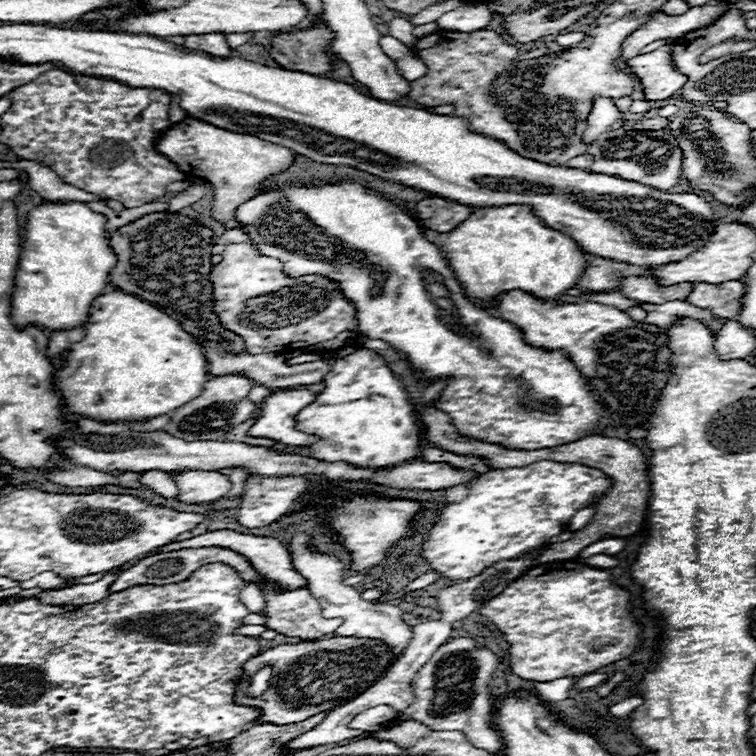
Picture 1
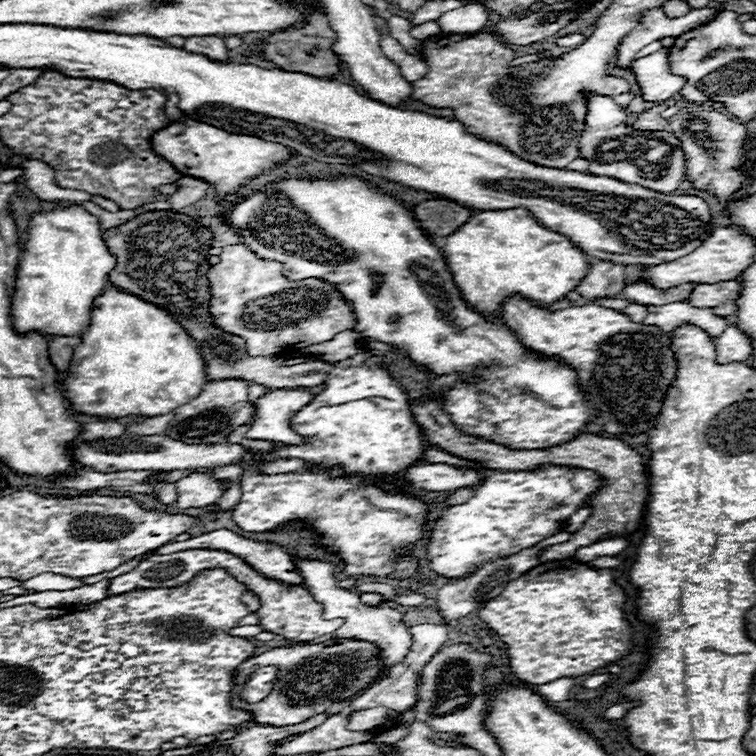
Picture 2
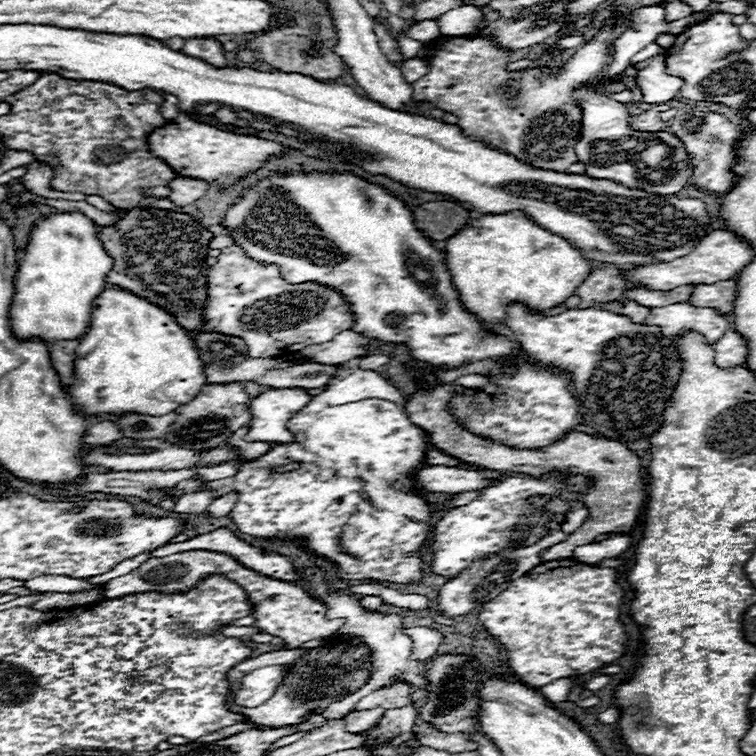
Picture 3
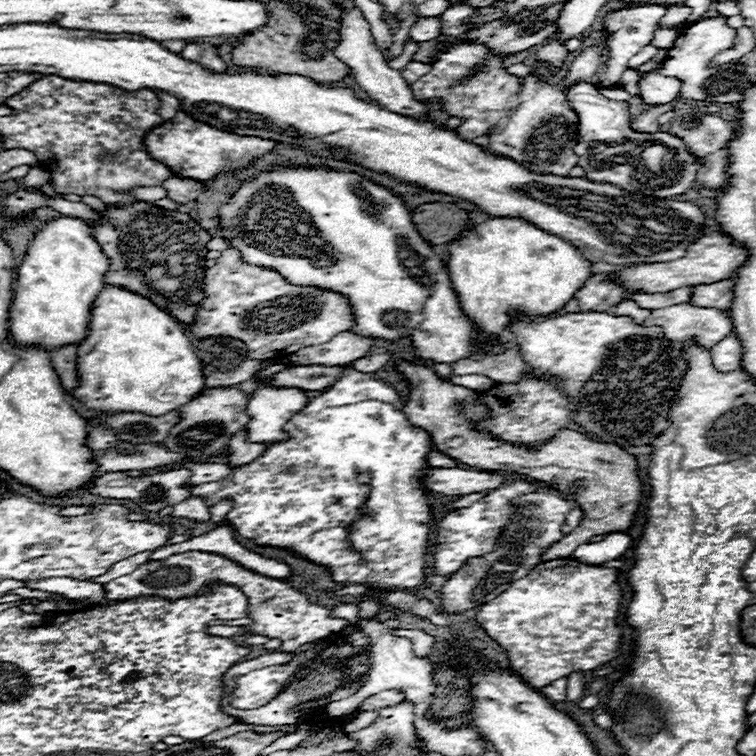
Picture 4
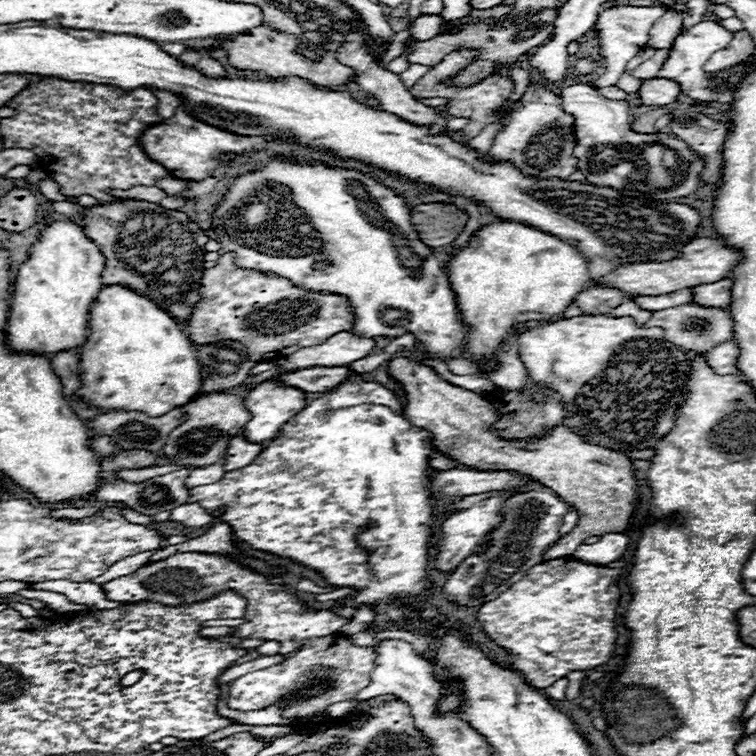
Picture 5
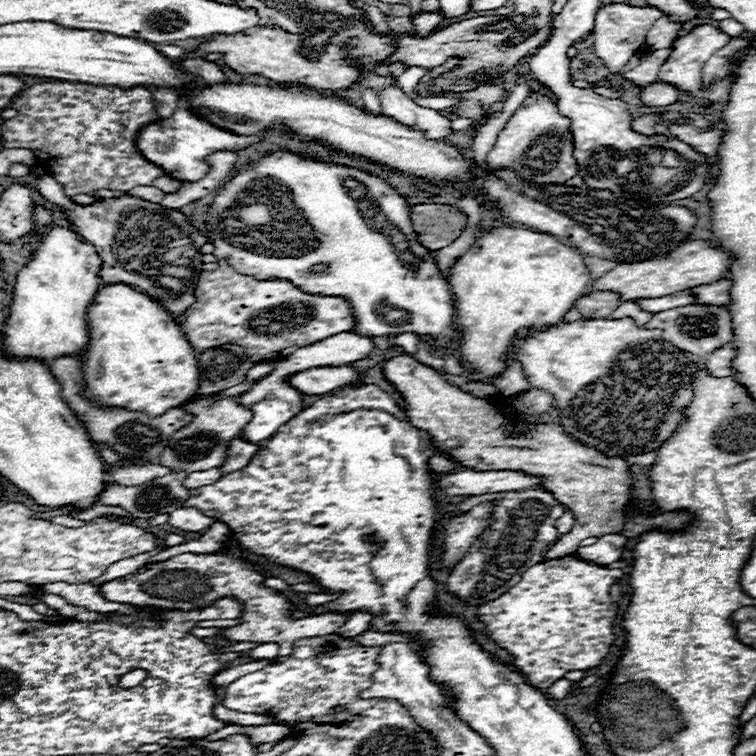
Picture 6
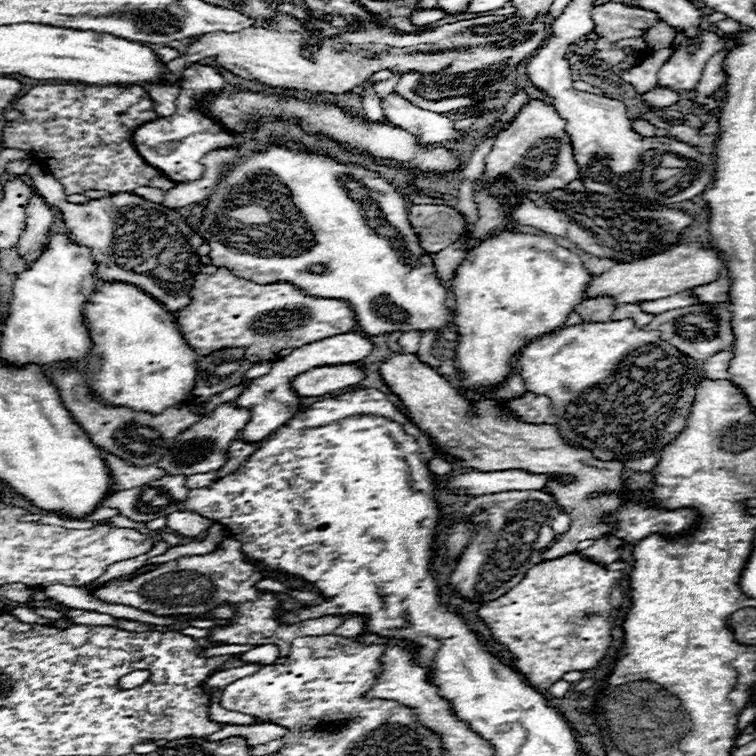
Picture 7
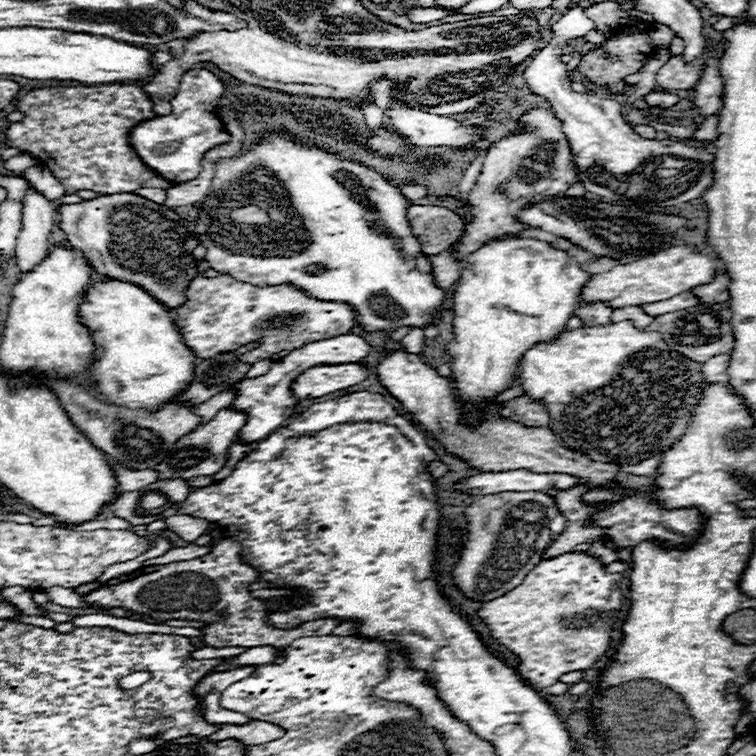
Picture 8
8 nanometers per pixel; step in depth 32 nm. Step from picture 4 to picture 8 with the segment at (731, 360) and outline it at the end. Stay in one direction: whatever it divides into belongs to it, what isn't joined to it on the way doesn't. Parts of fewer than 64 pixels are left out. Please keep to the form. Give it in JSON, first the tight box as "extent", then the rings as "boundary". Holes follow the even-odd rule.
{"extent":[702,354,728,384],"boundary":[[[724,354],[706,360],[706,362],[702,364],[704,380],[706,380],[708,384],[714,384],[714,382],[728,382],[726,368],[728,368],[728,356],[724,356]]]}

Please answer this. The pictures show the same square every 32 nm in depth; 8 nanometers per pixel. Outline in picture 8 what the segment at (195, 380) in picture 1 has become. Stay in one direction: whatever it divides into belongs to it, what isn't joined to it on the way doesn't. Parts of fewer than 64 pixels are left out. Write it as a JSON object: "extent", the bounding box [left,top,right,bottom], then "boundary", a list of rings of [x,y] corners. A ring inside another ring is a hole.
{"extent":[78,280,194,408],"boundary":[[[96,280],[86,288],[86,298],[80,302],[78,320],[86,326],[94,338],[96,350],[90,378],[100,394],[106,396],[112,404],[128,406],[128,408],[158,408],[160,404],[172,404],[174,396],[192,380],[194,376],[194,354],[184,346],[176,324],[172,322],[168,310],[162,302],[152,298],[140,286],[124,280]]]}

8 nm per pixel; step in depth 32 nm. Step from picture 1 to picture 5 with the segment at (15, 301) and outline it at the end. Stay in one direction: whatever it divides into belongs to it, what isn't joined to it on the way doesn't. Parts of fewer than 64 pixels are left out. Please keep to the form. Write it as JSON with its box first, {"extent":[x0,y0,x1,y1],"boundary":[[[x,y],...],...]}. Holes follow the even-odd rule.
{"extent":[6,222,104,356],"boundary":[[[52,222],[40,234],[40,240],[32,246],[28,260],[20,266],[14,282],[14,298],[10,300],[10,314],[6,326],[6,344],[20,354],[44,354],[52,356],[66,350],[76,350],[88,340],[88,306],[94,302],[100,292],[100,272],[104,270],[104,256],[98,252],[98,246],[90,242],[82,228],[72,222]]]}

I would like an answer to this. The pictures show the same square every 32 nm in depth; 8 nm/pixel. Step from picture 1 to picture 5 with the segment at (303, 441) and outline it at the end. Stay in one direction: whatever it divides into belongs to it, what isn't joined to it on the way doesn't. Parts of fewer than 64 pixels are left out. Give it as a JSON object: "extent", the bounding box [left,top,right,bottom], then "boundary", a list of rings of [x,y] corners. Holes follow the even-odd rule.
{"extent":[242,374,304,442],"boundary":[[[274,374],[272,378],[256,384],[246,396],[244,396],[244,406],[250,410],[252,420],[248,422],[248,426],[244,426],[242,434],[248,442],[262,442],[262,440],[272,440],[278,436],[280,426],[286,424],[292,416],[296,416],[304,406],[304,392],[300,392],[300,388],[281,385],[280,376]]]}

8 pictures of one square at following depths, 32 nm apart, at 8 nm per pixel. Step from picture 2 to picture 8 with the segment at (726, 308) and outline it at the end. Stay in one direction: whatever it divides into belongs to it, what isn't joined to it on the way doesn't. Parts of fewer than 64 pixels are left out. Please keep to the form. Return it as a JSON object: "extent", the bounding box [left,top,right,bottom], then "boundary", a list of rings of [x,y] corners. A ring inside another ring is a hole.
{"extent":[692,272,730,304],"boundary":[[[720,272],[720,274],[714,276],[712,282],[702,284],[702,286],[696,286],[692,290],[692,294],[696,294],[700,298],[700,302],[706,302],[706,304],[726,302],[730,298],[728,286],[730,286],[730,276],[726,272]]]}

